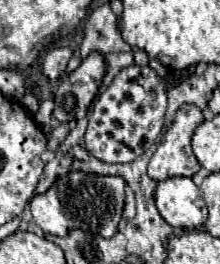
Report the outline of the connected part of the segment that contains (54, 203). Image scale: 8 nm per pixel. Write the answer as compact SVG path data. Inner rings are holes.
M70 172L56 180L56 184L30 200L30 214L32 222L48 234L54 236L66 236L68 230L80 228L92 234L100 234L104 238L110 238L116 234L122 218L124 208L124 180L120 176L96 176L96 174L84 174L84 172Z

